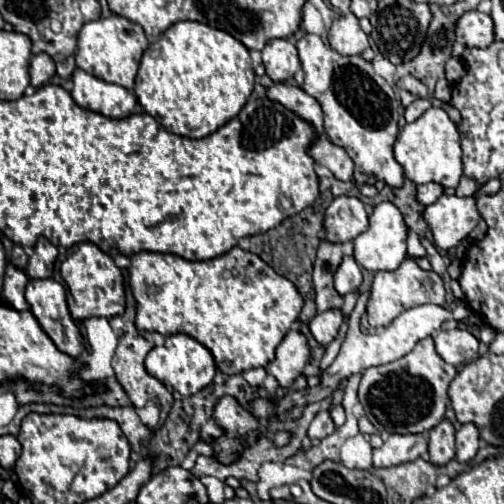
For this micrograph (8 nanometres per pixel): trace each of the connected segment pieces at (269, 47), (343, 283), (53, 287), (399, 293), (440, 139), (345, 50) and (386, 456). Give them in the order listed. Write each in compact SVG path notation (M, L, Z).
M270 40L262 50L262 62L274 82L290 80L302 68L298 50L290 40Z
M344 256L336 276L334 276L334 288L344 296L348 292L358 290L358 286L362 284L362 272L360 266L356 264L356 260L352 256Z
M44 278L44 280L30 280L26 286L26 300L30 304L32 314L36 316L36 320L40 322L42 330L52 338L52 342L58 346L58 350L62 350L64 354L72 356L74 360L82 362L82 354L86 352L84 346L84 338L80 334L78 324L72 320L70 312L68 312L68 304L66 304L66 290L60 282L52 280L52 278Z
M404 260L396 270L392 272L376 272L376 278L372 282L372 296L368 302L368 322L374 328L388 326L398 314L402 314L408 308L422 306L422 304L436 304L446 306L446 292L444 282L434 270L422 270L416 262Z
M428 108L420 118L406 124L396 138L394 156L402 164L406 178L410 178L416 184L438 182L444 188L448 186L456 188L462 176L460 132L442 108Z
M354 14L340 16L332 22L328 42L342 56L356 56L368 48L368 36L362 32L358 18L354 18Z
M390 434L382 448L374 450L374 466L386 468L414 458L428 456L428 438L424 434Z

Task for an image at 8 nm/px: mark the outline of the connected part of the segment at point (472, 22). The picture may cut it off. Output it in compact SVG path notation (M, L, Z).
M478 10L466 12L456 26L456 40L468 48L488 48L494 42L494 22Z

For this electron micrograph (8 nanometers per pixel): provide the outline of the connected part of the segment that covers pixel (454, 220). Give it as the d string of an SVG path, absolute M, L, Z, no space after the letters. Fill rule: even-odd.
M444 194L438 202L426 206L424 218L434 234L434 244L448 250L458 246L476 228L480 212L476 210L474 198Z

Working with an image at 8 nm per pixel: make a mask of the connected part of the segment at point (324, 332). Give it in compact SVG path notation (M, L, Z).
M326 310L322 314L316 314L308 326L310 326L310 332L316 338L316 342L320 346L328 346L338 336L342 320L344 318L342 318L340 310Z

